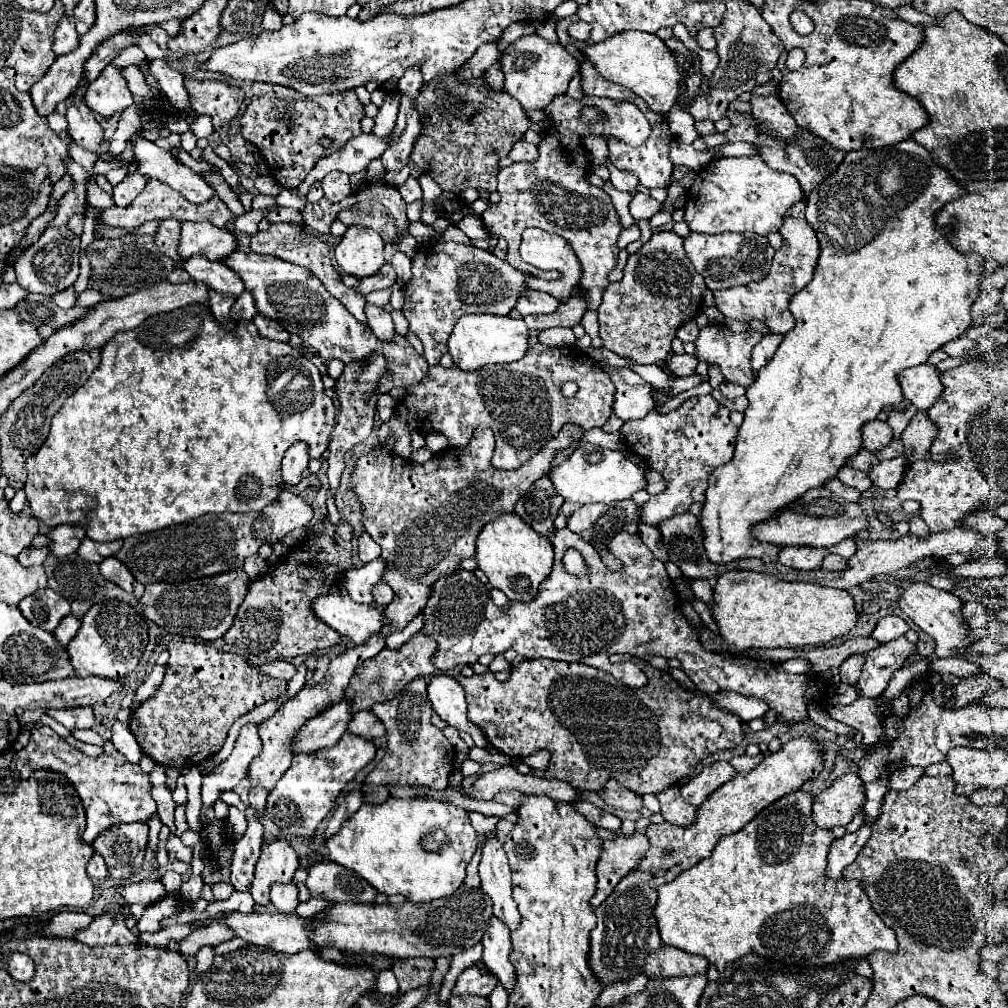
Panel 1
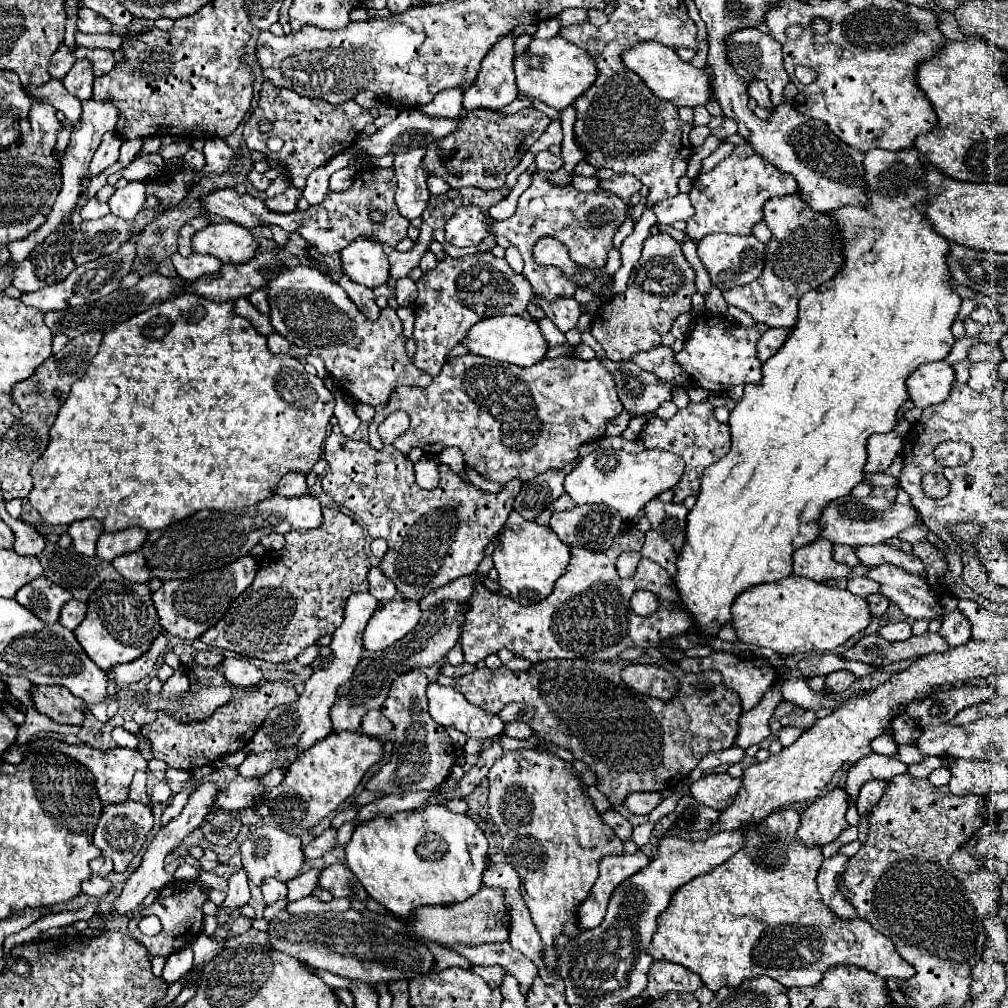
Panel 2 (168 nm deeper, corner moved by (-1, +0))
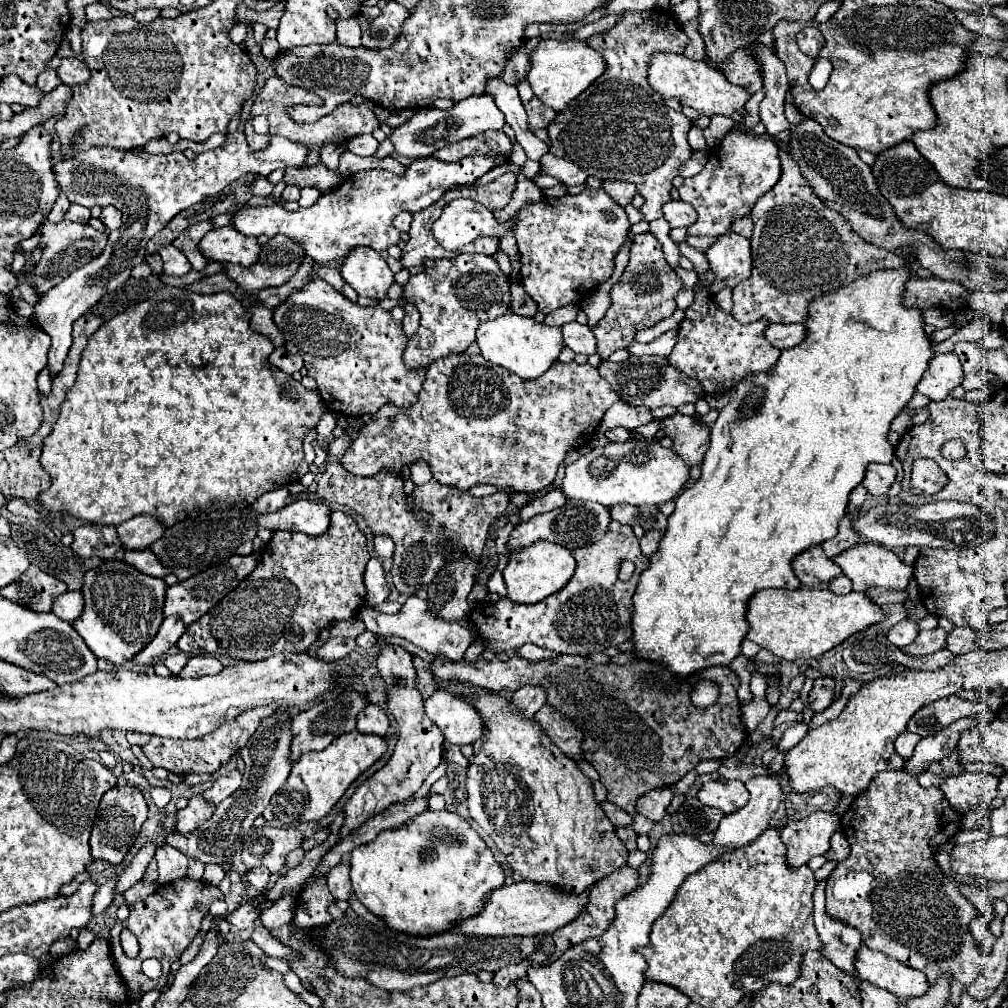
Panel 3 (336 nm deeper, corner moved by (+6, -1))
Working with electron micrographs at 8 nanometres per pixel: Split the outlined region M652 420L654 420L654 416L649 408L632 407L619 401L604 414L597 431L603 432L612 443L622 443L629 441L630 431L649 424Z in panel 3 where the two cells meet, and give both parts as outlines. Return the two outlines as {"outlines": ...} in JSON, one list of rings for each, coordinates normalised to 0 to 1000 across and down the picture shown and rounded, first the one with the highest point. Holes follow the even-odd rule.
{"outlines":[[[[614,398],[599,411],[592,428],[599,430],[599,428],[611,424],[629,428],[634,423],[644,421],[647,417],[649,417],[649,413],[644,405],[627,404],[624,401],[620,401],[620,399]]],[[[618,424],[604,426],[599,428],[598,431],[600,431],[601,435],[604,435],[607,439],[617,439],[619,438],[624,438],[626,435],[625,428],[621,427],[621,425]]]]}

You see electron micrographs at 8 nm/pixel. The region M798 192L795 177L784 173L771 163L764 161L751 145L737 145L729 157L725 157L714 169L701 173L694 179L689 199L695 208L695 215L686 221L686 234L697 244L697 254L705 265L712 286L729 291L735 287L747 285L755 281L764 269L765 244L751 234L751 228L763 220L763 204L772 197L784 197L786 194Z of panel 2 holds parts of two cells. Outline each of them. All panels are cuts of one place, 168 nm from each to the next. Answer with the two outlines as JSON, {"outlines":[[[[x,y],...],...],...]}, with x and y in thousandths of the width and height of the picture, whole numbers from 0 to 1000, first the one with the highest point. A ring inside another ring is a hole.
{"outlines":[[[[731,144],[708,168],[688,178],[684,197],[689,213],[681,219],[681,232],[688,240],[710,231],[745,232],[745,226],[757,218],[757,202],[761,198],[789,190],[792,190],[789,176],[758,160],[745,144]]],[[[710,231],[697,235],[690,242],[691,252],[704,273],[706,284],[716,290],[749,279],[758,267],[759,242],[750,237],[747,232]]]]}

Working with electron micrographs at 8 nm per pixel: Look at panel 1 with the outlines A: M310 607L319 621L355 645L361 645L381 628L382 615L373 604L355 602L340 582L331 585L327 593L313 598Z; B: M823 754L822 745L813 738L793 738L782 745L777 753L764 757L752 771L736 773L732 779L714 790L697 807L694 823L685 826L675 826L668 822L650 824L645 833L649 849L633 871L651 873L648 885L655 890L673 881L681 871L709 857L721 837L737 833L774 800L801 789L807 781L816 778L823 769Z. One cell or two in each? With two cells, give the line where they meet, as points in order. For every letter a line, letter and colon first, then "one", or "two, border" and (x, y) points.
A: one
B: one

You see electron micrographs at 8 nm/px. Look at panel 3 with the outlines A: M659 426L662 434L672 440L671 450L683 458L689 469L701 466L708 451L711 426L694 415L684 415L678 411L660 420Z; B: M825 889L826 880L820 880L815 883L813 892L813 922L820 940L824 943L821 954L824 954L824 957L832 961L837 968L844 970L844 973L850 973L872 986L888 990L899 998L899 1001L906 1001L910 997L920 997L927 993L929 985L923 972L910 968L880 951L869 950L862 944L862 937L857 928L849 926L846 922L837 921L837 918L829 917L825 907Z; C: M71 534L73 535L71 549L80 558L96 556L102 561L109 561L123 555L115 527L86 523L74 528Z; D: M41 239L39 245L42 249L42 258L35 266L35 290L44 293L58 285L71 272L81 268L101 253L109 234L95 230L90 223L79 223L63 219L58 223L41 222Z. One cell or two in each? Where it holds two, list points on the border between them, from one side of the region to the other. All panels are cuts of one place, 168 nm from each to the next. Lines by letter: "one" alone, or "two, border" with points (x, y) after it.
A: one
B: two, border (862, 944), (858, 947), (854, 957), (853, 964), (856, 975)
C: one
D: one

